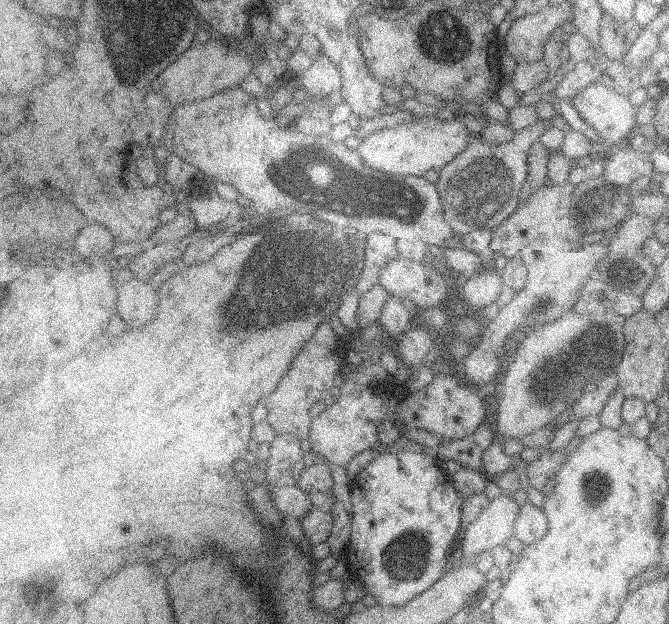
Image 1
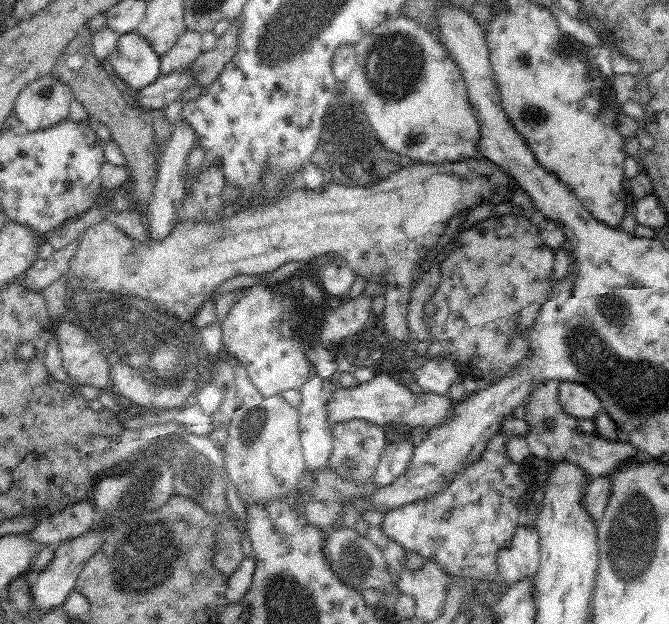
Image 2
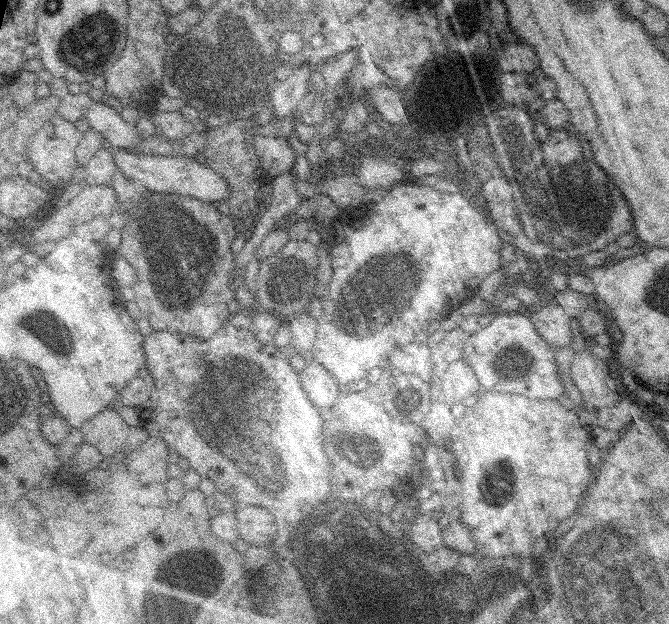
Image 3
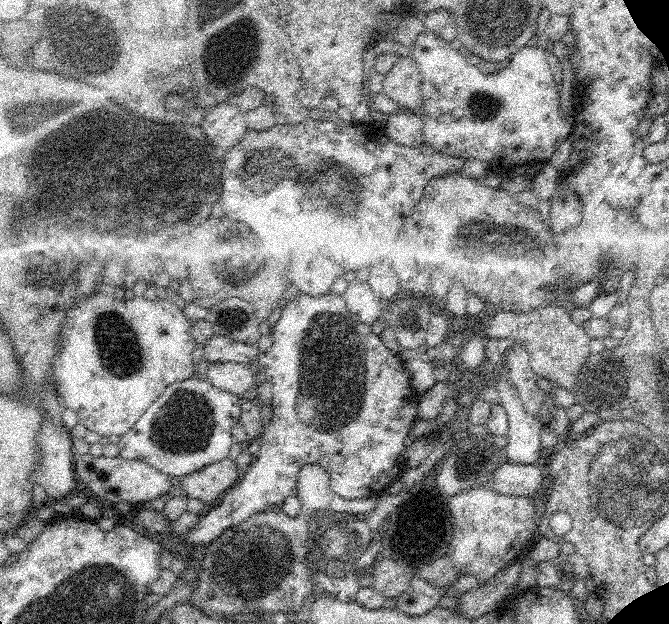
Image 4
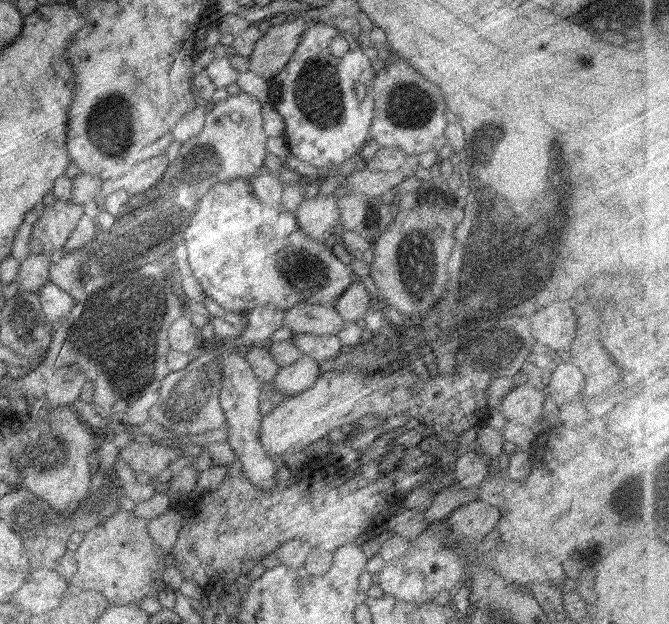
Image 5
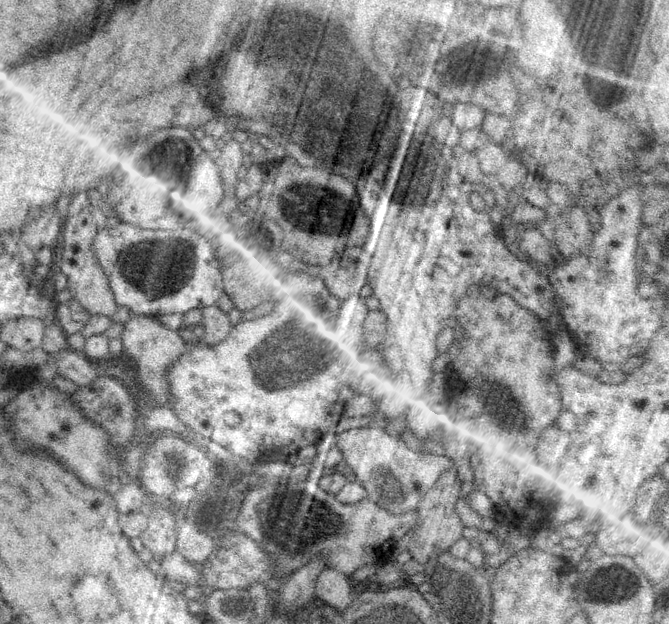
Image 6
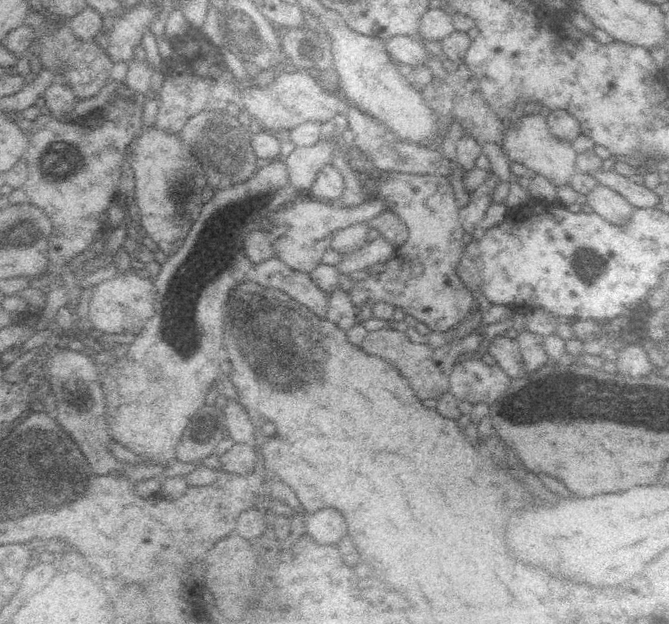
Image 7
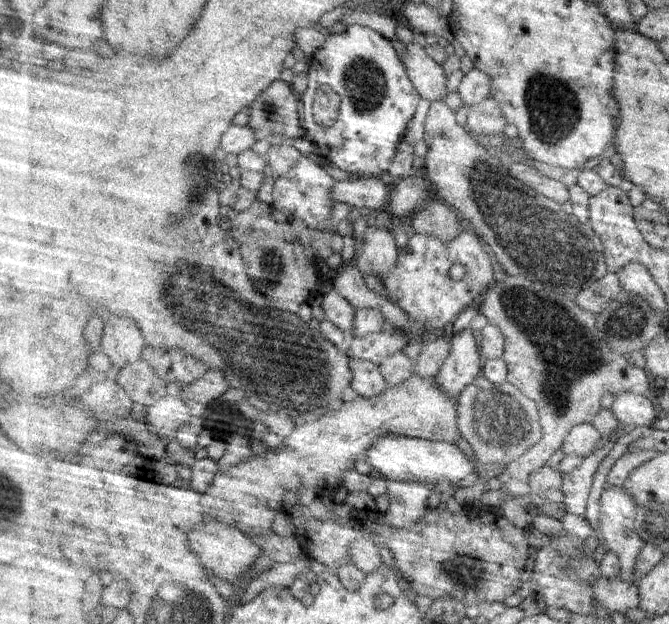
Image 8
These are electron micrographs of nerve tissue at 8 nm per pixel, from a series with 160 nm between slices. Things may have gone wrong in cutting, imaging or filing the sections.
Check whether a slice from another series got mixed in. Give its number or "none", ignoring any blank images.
2

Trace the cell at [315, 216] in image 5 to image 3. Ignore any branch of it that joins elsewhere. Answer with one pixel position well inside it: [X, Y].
[459, 382]

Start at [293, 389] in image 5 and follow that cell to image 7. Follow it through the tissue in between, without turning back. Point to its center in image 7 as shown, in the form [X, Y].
[273, 273]

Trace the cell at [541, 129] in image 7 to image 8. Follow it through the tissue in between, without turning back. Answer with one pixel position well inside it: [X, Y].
[426, 76]

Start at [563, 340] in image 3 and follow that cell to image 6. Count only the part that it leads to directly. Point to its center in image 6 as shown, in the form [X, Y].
[154, 348]

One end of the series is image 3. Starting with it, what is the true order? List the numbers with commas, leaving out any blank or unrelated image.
3, 4, 6, 5, 8, 1, 7

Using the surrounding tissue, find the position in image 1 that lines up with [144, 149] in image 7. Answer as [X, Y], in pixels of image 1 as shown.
[475, 117]

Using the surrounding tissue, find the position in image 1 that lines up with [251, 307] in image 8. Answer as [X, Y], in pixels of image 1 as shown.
[269, 324]

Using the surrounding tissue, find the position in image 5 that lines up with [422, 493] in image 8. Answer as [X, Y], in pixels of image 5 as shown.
[252, 480]

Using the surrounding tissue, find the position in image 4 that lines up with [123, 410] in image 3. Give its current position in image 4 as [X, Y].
[397, 103]

